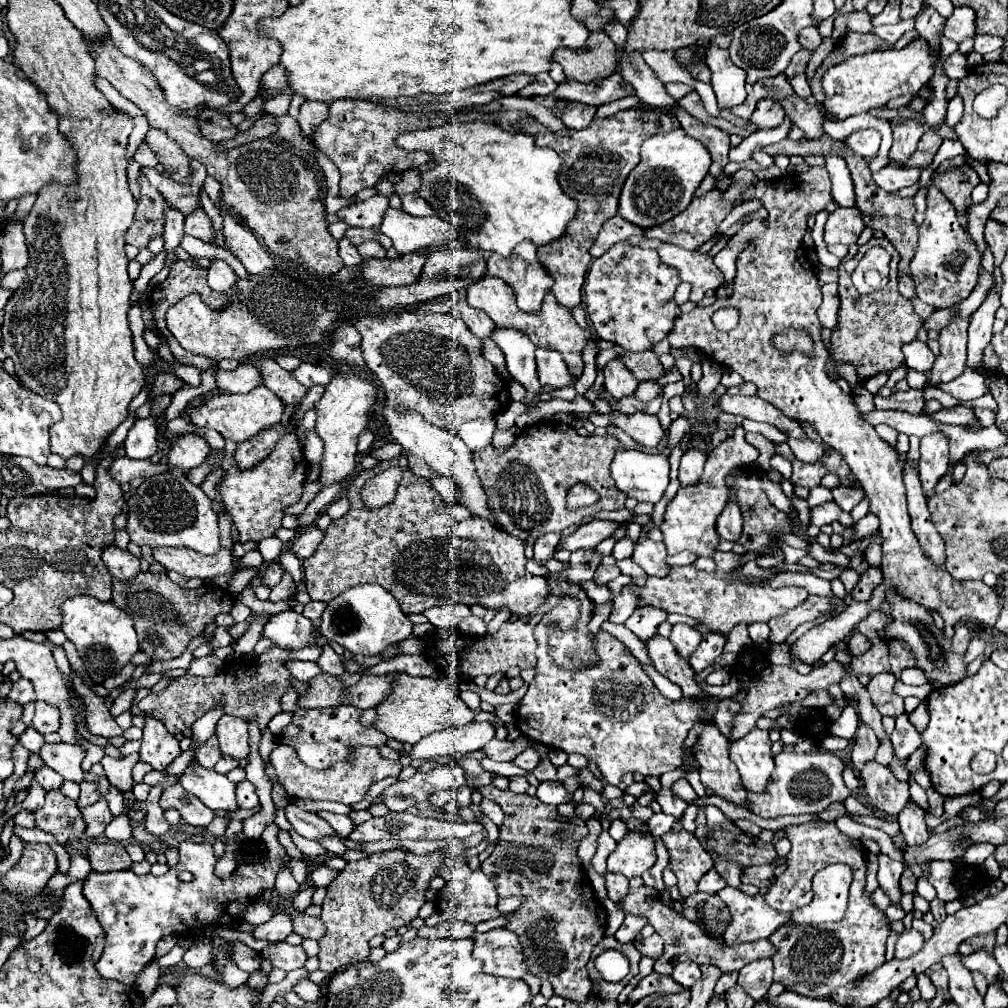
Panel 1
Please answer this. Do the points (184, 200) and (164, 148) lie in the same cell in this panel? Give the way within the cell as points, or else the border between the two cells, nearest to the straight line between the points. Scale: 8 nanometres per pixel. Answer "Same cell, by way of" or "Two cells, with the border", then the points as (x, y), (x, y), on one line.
Two cells, with the border (169, 177), (173, 182), (185, 182), (187, 178), (191, 175), (191, 158)

